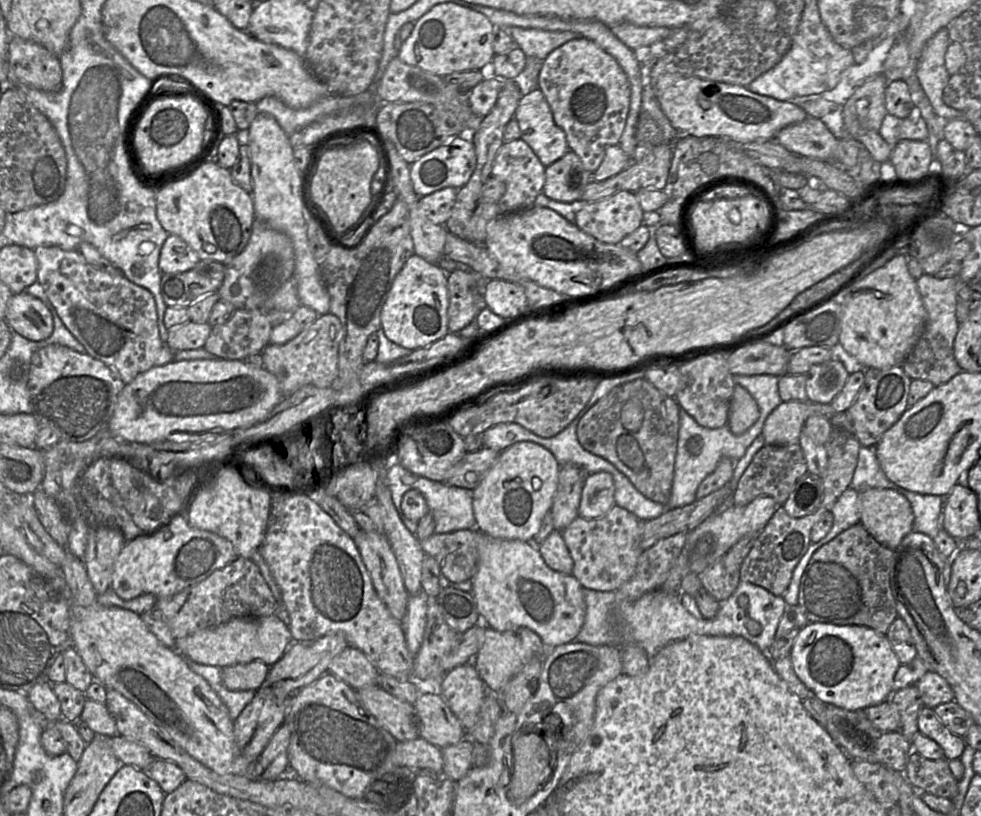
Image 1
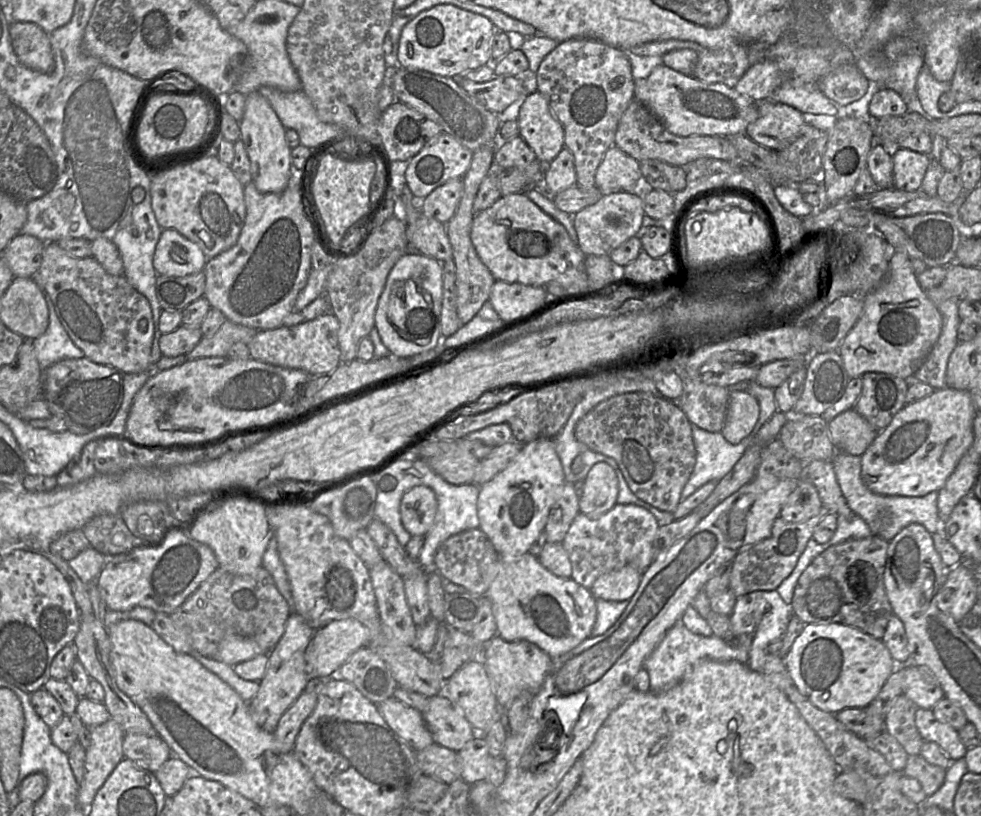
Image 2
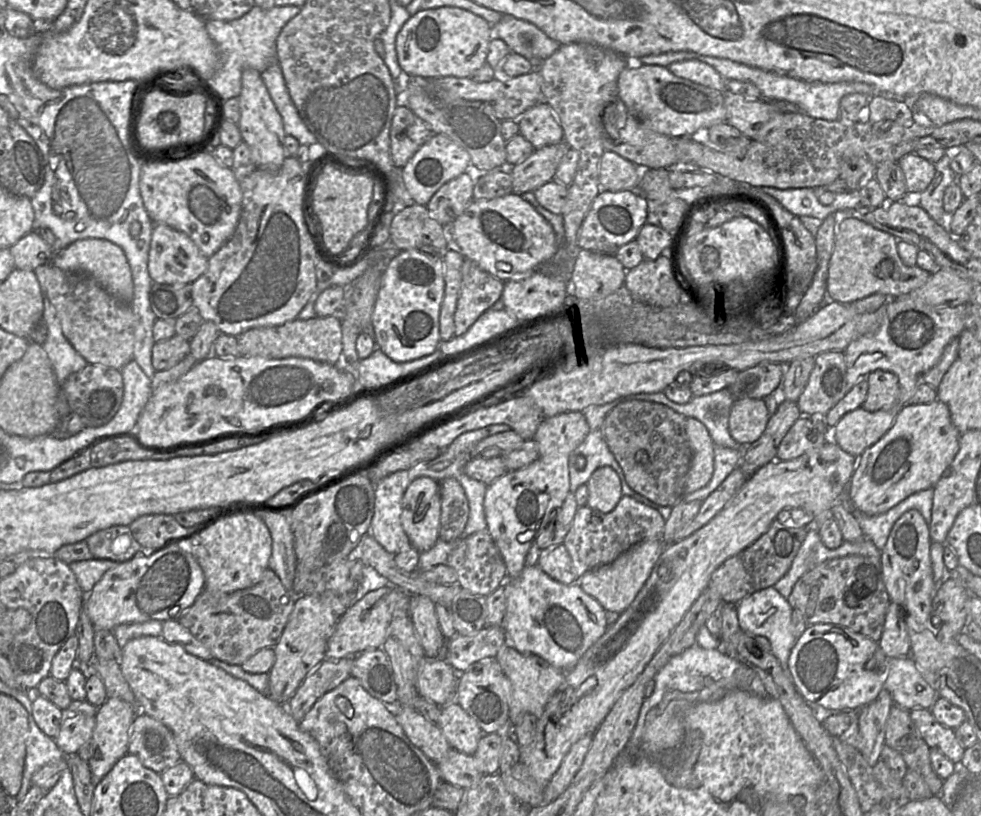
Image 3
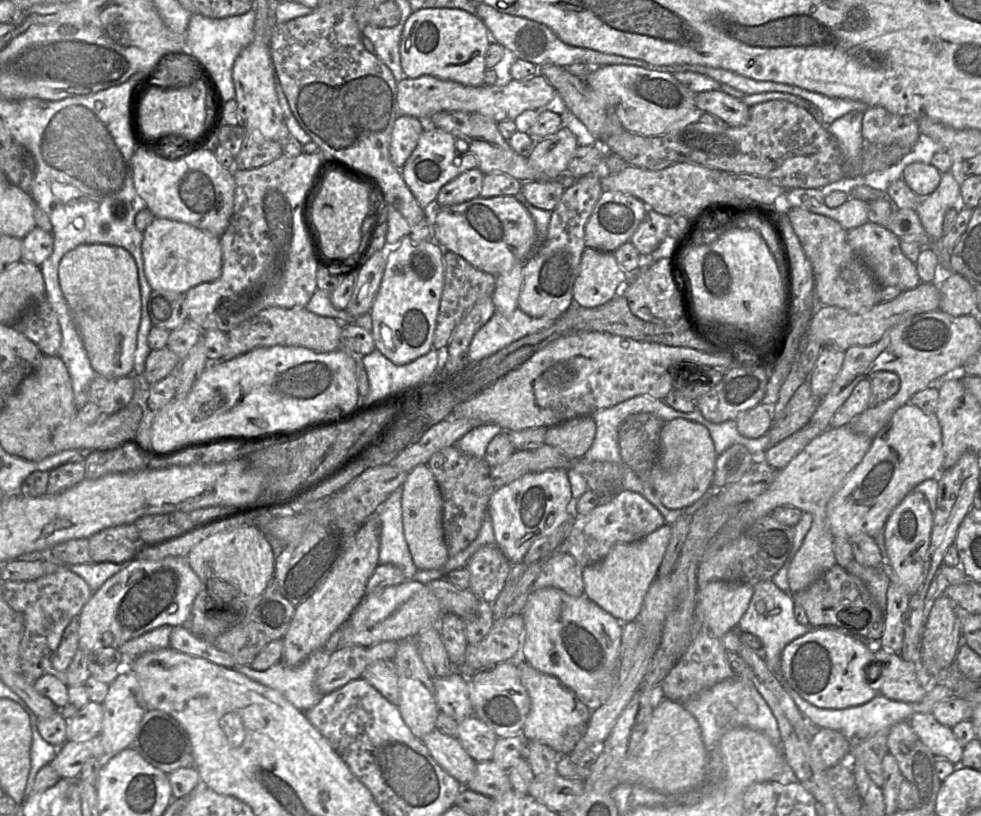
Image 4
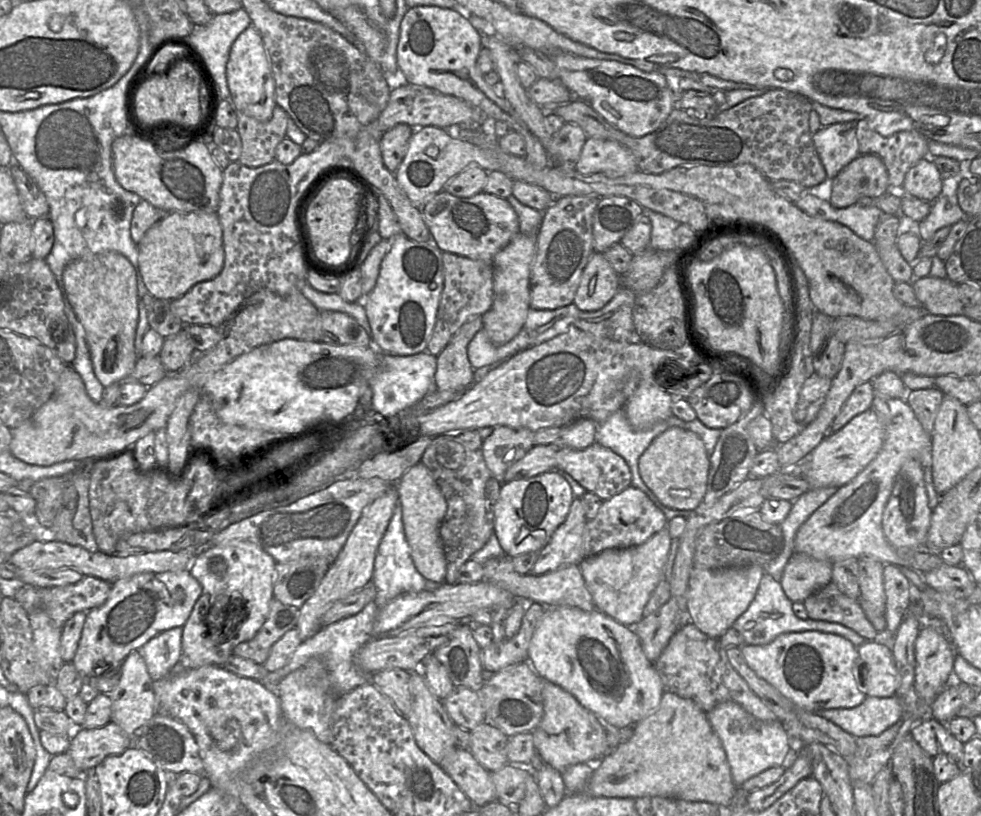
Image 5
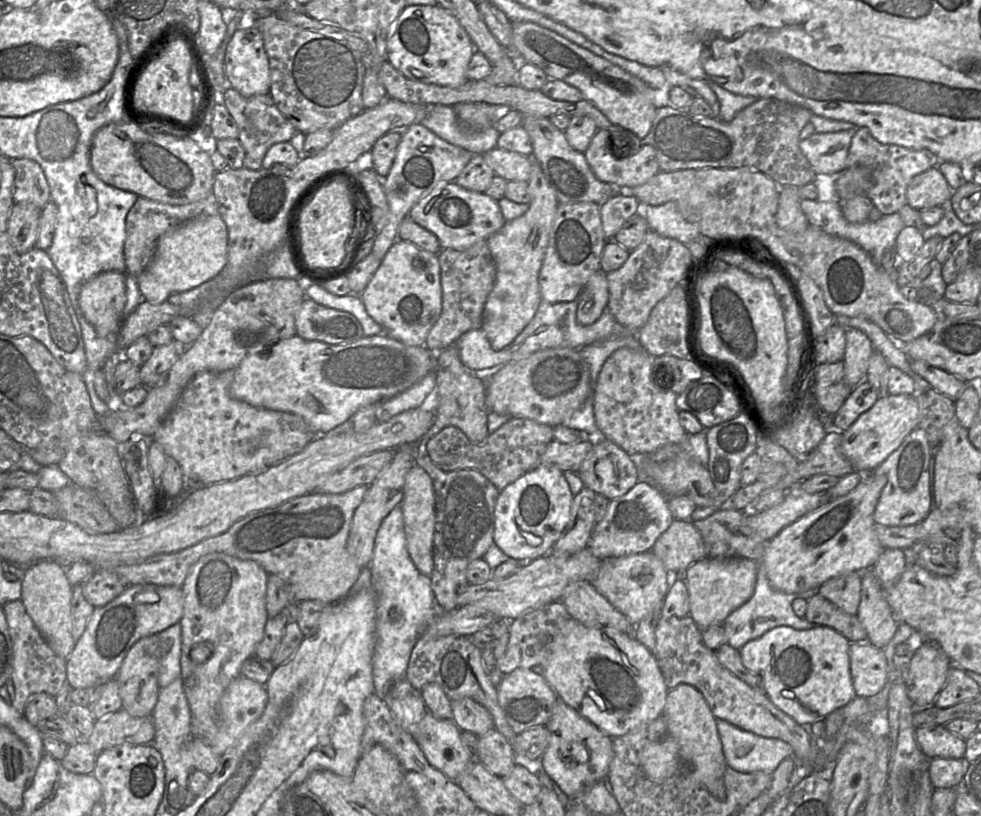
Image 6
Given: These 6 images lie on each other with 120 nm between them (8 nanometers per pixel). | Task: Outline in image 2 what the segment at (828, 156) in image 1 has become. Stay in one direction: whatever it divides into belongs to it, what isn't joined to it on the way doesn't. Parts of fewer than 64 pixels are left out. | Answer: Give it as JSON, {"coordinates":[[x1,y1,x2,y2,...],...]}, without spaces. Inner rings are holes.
{"coordinates":[[766,99,756,102,757,118,745,134,758,144,781,151,792,144,806,124,805,116,796,108]]}

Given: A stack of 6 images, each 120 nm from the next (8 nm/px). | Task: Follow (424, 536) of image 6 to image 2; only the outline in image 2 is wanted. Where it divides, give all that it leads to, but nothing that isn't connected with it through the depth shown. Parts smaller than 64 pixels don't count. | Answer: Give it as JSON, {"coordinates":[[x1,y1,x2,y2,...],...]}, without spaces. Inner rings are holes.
{"coordinates":[[414,486,401,498,401,523,411,536,425,536,433,525,436,511,435,493,427,486]]}

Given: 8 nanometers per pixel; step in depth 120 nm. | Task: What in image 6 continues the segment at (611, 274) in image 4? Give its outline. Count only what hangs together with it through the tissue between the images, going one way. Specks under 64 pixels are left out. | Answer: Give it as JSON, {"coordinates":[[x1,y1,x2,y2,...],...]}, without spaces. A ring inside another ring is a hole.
{"coordinates":[[594,272,577,297,576,320,581,325,593,324,602,314,609,299,606,273]]}

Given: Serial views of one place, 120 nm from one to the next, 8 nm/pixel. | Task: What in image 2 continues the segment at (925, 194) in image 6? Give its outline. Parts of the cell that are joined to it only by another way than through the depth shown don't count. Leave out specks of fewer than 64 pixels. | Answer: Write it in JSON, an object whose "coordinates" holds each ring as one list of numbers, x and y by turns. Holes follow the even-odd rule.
{"coordinates":[[899,148,893,155,894,187,907,192,921,188,930,165,929,155]]}

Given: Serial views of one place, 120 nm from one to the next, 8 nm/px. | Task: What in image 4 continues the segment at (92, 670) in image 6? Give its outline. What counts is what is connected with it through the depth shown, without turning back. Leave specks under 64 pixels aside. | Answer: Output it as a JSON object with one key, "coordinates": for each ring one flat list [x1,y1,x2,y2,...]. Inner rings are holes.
{"coordinates":[[134,558,93,592,83,607,78,617,79,649,87,655,102,647,120,649,125,642,158,627,185,626,201,588,201,580,191,569,187,558]]}

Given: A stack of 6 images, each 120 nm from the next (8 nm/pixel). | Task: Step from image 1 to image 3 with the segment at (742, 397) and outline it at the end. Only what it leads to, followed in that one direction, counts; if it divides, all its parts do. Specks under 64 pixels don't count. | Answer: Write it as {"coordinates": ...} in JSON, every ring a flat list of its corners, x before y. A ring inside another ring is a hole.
{"coordinates":[[763,399,735,400,729,414,729,433,739,445,749,446,760,438,770,416]]}

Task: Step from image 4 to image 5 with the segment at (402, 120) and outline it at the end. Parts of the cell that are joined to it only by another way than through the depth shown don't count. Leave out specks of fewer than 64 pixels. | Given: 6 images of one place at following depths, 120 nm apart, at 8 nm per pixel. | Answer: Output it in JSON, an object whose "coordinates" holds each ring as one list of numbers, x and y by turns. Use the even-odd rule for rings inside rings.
{"coordinates":[[397,124,386,131,381,140,380,148,386,168,395,173,402,162,409,145,414,128,407,124]]}

